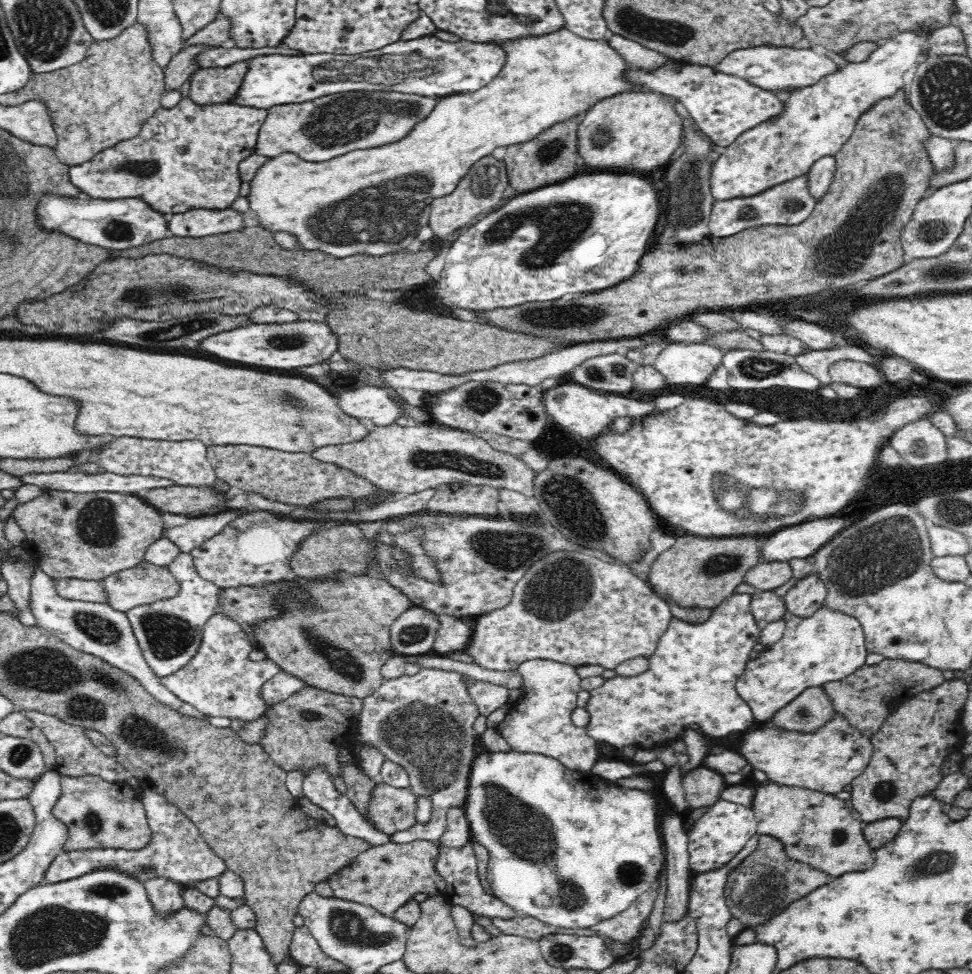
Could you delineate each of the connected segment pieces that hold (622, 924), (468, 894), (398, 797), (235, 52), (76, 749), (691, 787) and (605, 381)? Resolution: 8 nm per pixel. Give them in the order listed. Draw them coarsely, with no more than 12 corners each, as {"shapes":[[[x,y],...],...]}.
{"shapes":[[[635,904],[590,929],[612,941],[637,942],[640,924]],[[471,844],[443,848],[436,869],[450,905],[510,920],[519,914],[488,895]],[[378,783],[370,824],[388,836],[416,824],[418,796]],[[279,46],[208,48],[198,56],[201,68],[224,68],[262,55],[296,56]],[[41,712],[25,715],[54,747],[61,776],[125,782],[129,772],[85,729]],[[703,766],[682,781],[693,809],[713,805],[728,786],[722,773]],[[611,352],[583,360],[571,374],[594,390],[628,392],[638,367]]]}

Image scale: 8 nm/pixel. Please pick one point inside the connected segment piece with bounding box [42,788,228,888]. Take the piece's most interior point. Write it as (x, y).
(176, 851)

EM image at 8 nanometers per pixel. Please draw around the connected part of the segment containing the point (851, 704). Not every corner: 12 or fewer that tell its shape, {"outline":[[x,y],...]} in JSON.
{"outline":[[883,659],[823,685],[856,730],[878,734],[944,671]]}

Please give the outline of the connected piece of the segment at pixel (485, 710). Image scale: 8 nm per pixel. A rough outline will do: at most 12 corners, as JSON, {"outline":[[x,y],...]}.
{"outline":[[466,676],[468,694],[488,716],[509,704],[509,689]]}

